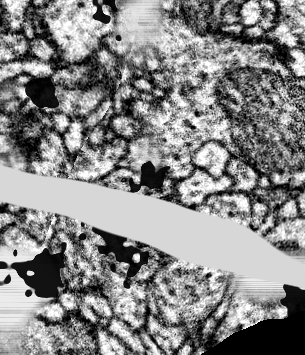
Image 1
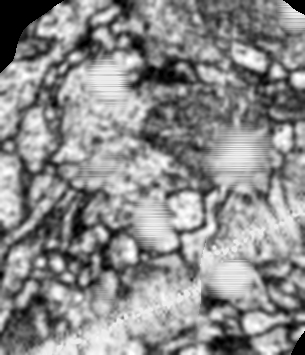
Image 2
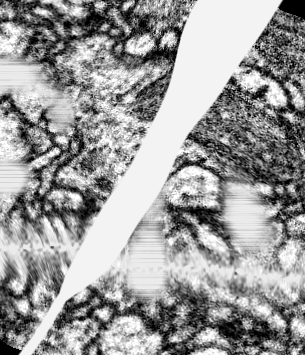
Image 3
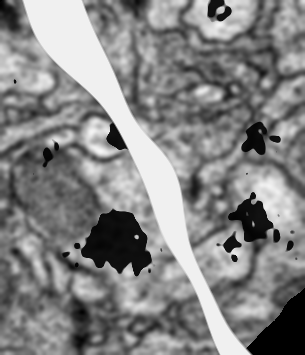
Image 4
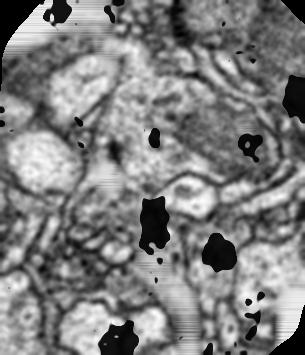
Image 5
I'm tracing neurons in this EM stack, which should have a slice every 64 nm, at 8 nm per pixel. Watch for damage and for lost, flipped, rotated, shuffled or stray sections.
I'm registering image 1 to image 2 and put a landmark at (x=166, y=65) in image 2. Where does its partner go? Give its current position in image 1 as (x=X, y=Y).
(x=285, y=46)

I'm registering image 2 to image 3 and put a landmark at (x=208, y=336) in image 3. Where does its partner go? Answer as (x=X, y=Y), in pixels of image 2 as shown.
(x=189, y=335)

